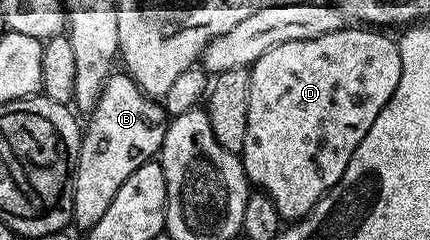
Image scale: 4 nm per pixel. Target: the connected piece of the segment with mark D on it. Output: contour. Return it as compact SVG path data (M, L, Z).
M345 28L314 39L291 40L290 43L278 44L277 47L271 48L270 52L266 52L248 70L250 108L246 112L246 144L242 151L244 175L255 189L262 190L270 196L274 208L278 208L281 219L299 220L306 217L318 204L318 200L322 200L322 196L326 196L326 192L330 192L330 188L334 188L334 184L338 184L338 180L342 180L342 172L346 172L346 164L350 164L350 156L354 156L358 144L362 144L366 132L370 132L374 120L378 120L378 112L382 112L382 108L386 108L390 96L394 96L394 88L398 88L398 80L402 76L402 56L397 39L395 37L387 38L384 35L387 33L376 28L354 29L358 30Z

